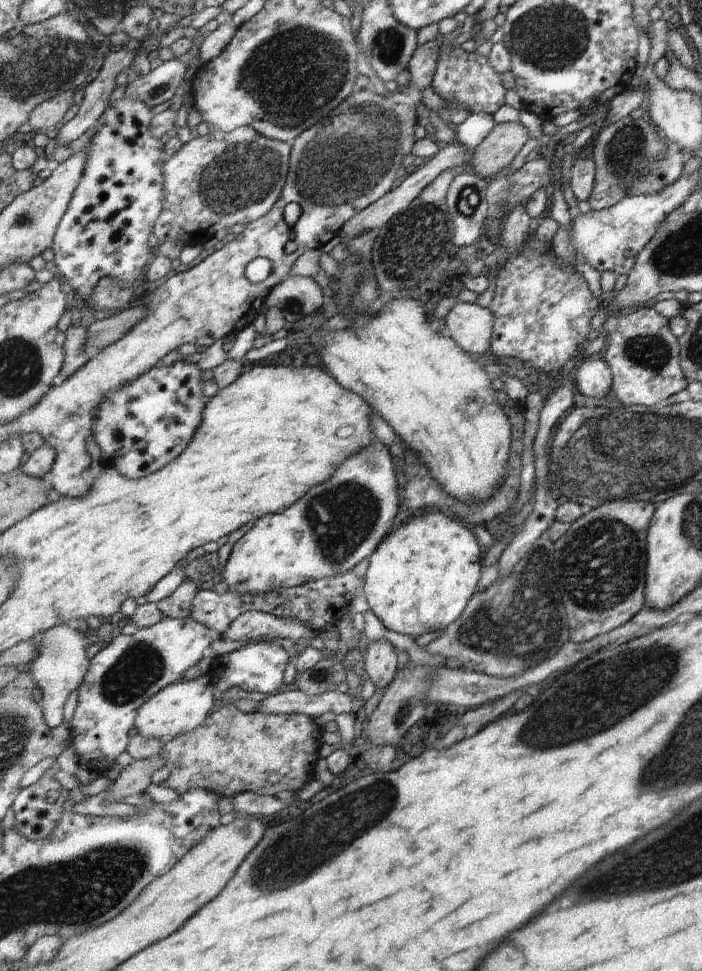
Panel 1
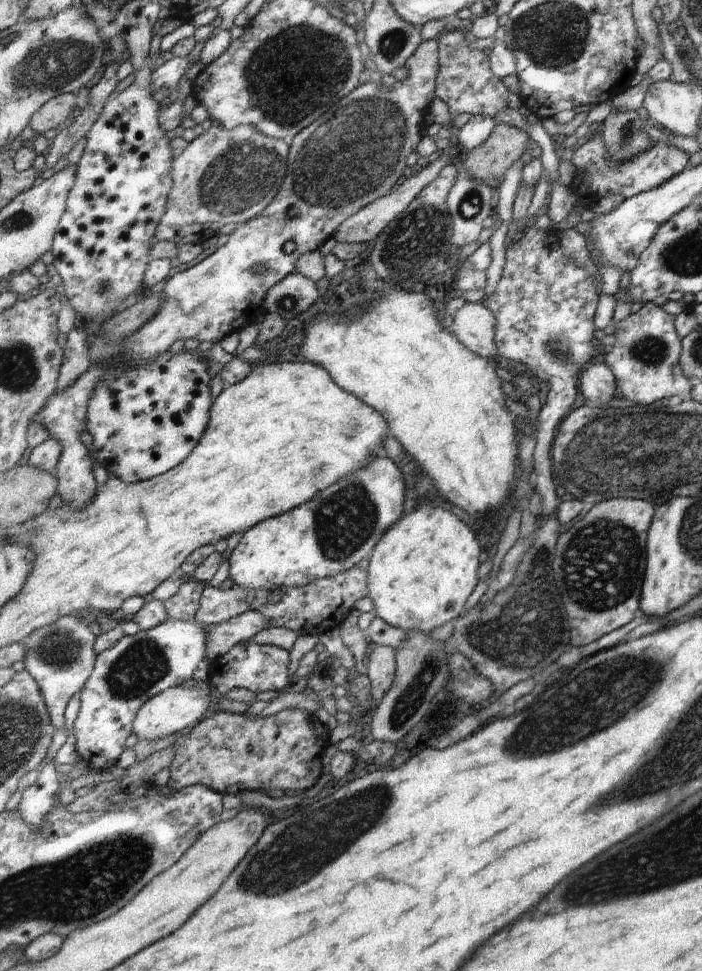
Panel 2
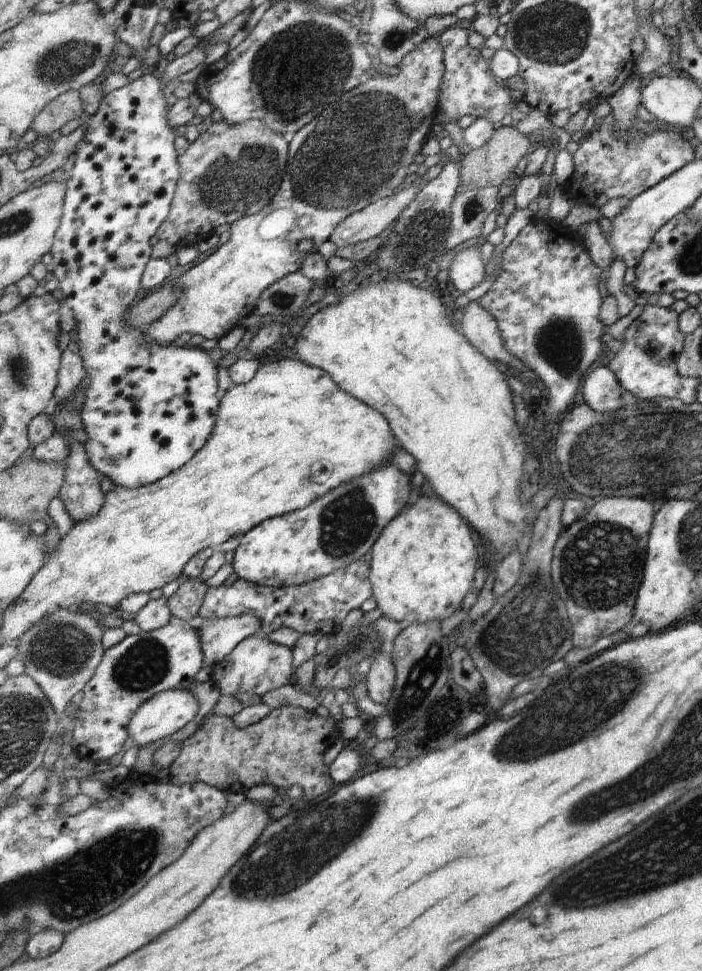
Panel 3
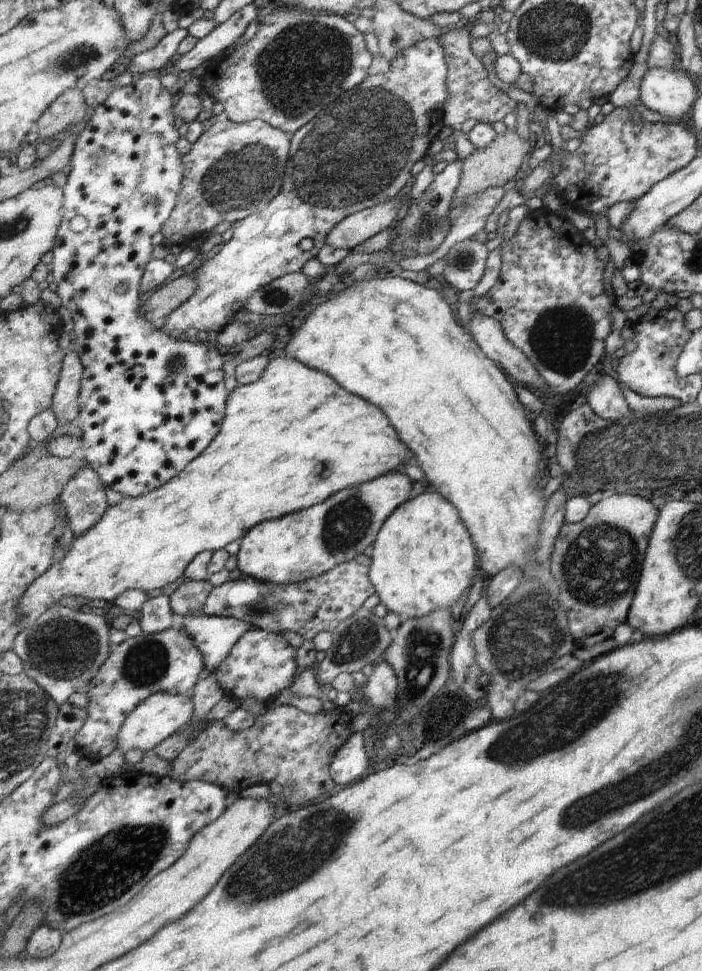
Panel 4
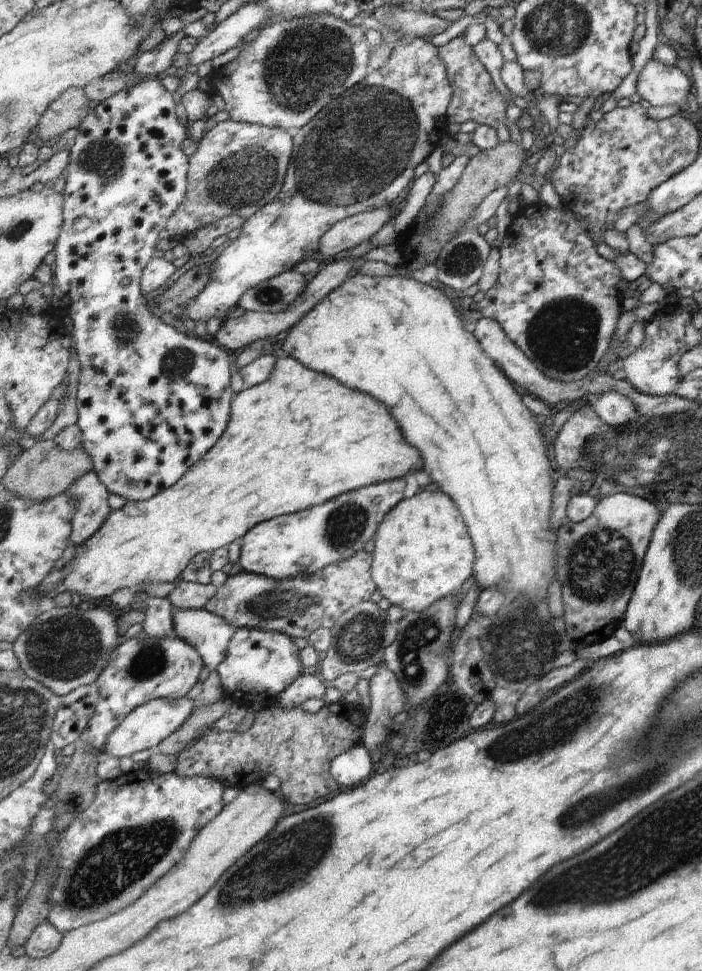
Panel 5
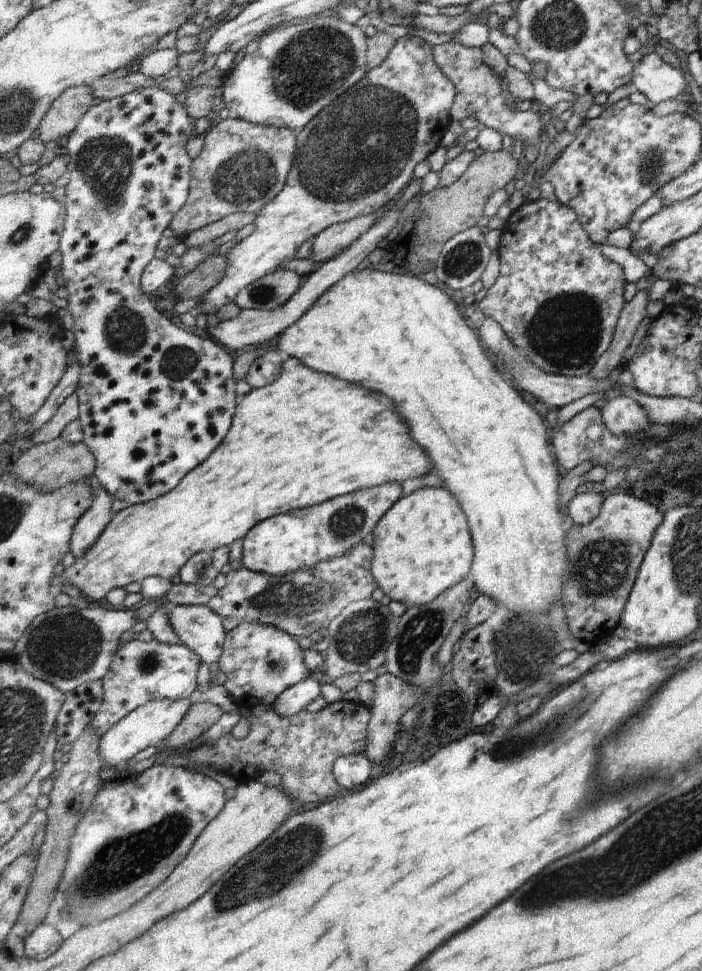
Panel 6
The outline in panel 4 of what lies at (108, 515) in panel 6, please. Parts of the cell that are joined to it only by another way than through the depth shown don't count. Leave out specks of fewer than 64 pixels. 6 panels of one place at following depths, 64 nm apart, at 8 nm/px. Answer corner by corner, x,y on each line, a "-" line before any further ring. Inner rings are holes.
89,464
69,481
61,500
76,538
91,530
110,507
107,504
104,482

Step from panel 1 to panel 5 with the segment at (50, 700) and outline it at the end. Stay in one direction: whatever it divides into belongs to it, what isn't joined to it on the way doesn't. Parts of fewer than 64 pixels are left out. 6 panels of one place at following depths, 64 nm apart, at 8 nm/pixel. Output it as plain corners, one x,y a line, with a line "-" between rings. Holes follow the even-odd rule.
85,605
82,607
55,606
36,616
36,621
13,643
12,651
19,660
19,668
63,698
83,685
95,683
108,667
113,651
118,647
119,624
117,622
120,617
100,607
89,609

